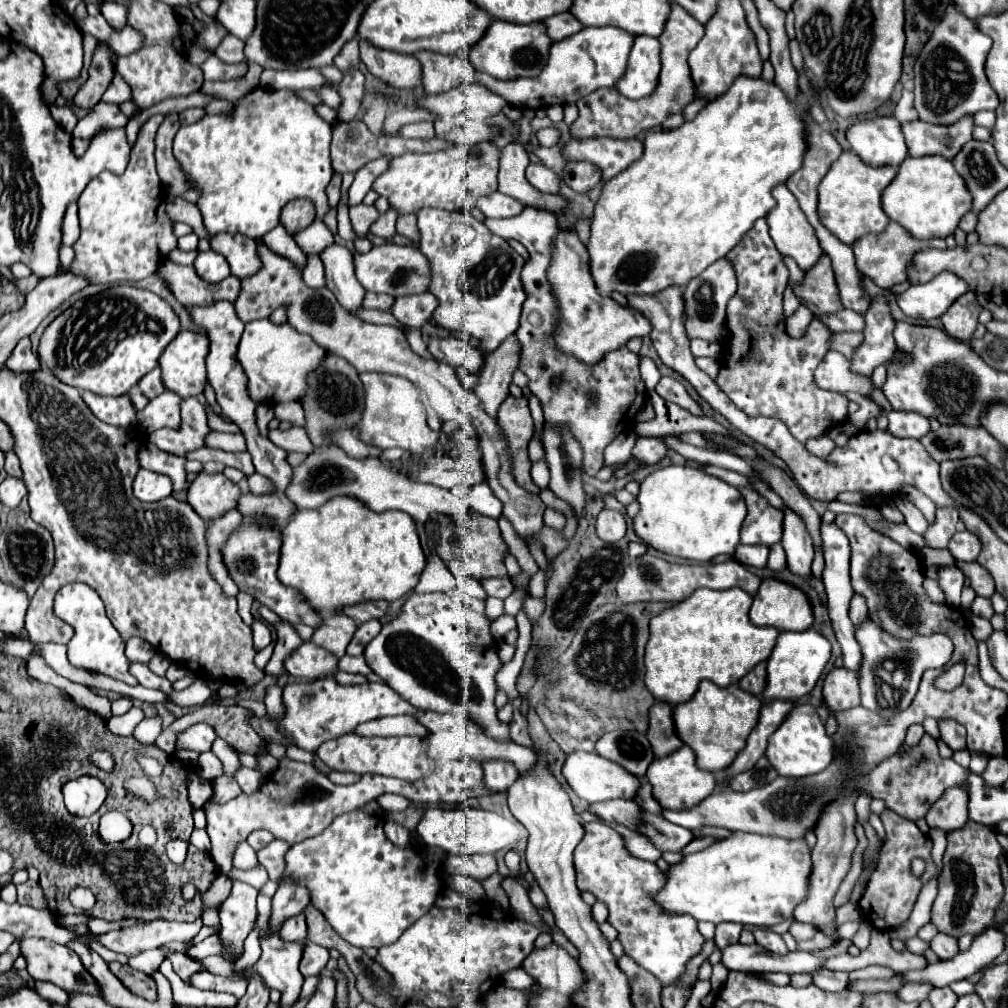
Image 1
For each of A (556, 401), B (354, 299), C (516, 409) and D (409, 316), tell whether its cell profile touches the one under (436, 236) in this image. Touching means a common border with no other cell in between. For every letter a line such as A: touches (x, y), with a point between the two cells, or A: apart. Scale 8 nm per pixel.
A: touches (526, 296)
B: apart
C: apart
D: touches (436, 300)

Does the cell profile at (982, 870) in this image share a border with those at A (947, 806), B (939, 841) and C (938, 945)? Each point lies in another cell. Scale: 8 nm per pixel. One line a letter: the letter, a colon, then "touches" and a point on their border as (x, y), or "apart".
A: touches (960, 827)
B: touches (945, 850)
C: touches (949, 934)

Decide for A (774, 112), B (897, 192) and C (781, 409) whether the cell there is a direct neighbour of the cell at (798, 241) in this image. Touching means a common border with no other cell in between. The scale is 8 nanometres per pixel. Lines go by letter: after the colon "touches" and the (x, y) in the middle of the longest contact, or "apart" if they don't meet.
A: touches (773, 197)
B: apart
C: touches (772, 239)

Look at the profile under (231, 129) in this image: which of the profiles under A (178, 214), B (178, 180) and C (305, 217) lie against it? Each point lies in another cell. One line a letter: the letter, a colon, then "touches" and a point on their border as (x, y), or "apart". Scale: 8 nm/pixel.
A: touches (202, 220)
B: touches (177, 160)
C: touches (296, 199)

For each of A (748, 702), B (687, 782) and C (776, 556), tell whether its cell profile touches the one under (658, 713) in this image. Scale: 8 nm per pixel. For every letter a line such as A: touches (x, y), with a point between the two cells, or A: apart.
A: touches (674, 727)
B: touches (670, 753)
C: apart

